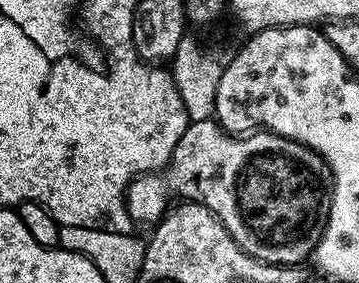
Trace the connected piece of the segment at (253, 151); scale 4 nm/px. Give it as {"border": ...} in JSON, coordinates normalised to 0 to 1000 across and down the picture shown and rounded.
{"border":[[[599,424],[526,428],[507,481],[490,495],[490,519],[465,587],[468,643],[443,629],[443,611],[426,608],[393,615],[357,654],[357,675],[345,682],[345,717],[370,788],[423,792],[437,781],[435,714],[454,707],[457,668],[471,657],[504,686],[504,703],[560,714],[574,735],[585,735],[585,749],[596,749],[607,777],[618,777],[630,820],[641,820],[663,876],[708,919],[755,940],[833,943],[855,912],[861,922],[872,908],[891,837],[903,830],[903,799],[914,788],[930,640],[925,604],[914,597],[911,572],[886,534],[805,488],[755,473],[747,459],[660,481],[632,473]]]}

